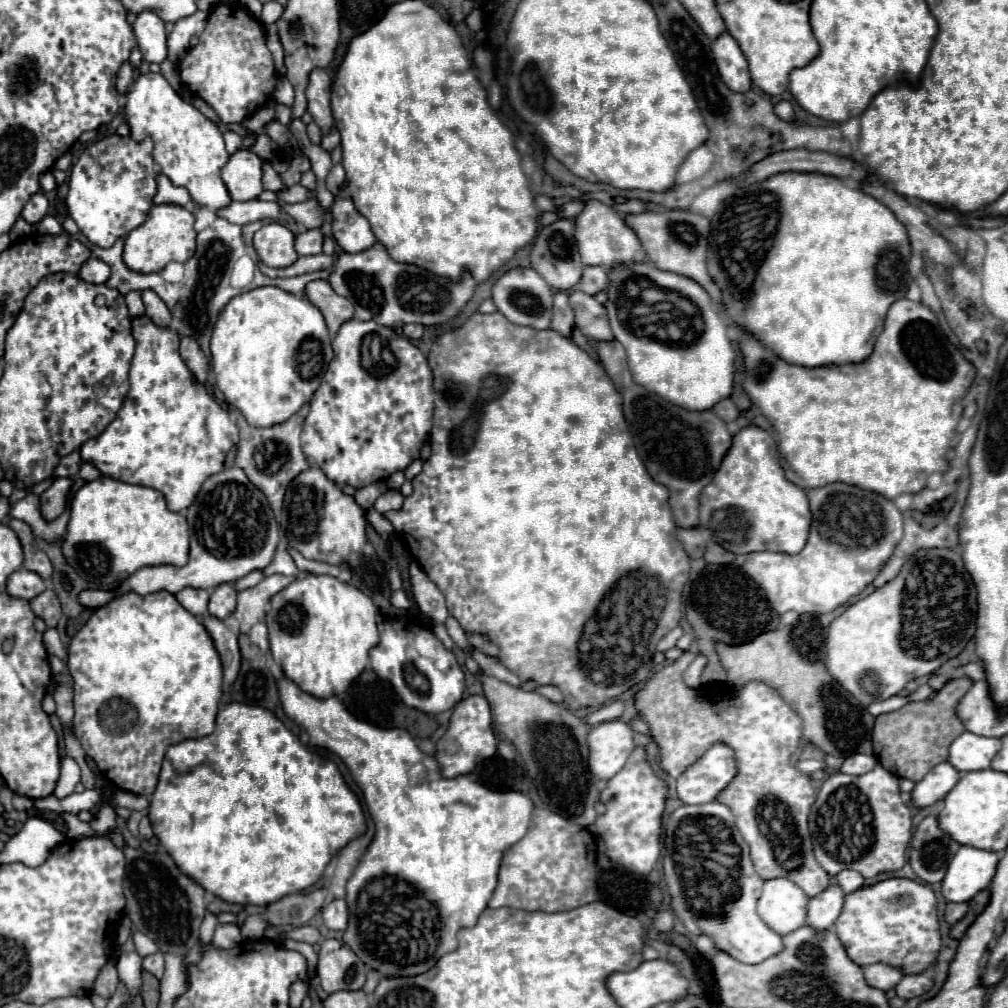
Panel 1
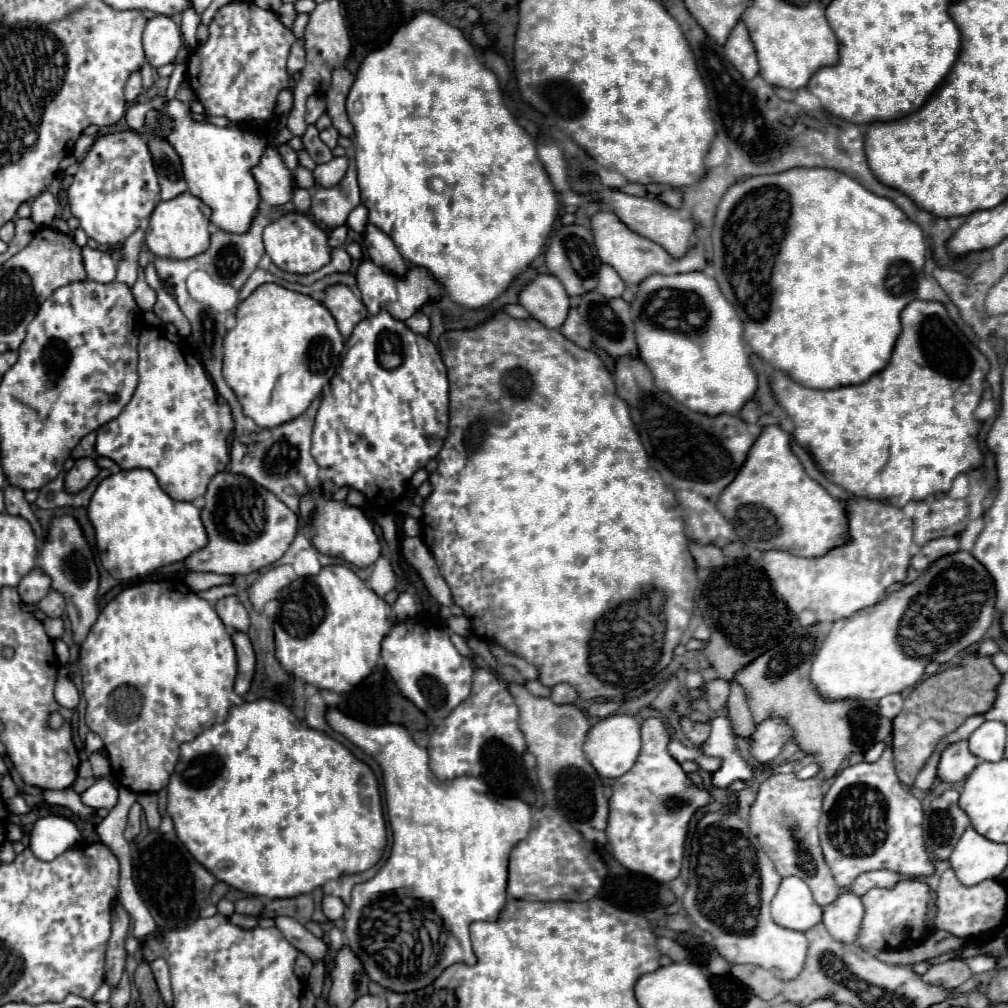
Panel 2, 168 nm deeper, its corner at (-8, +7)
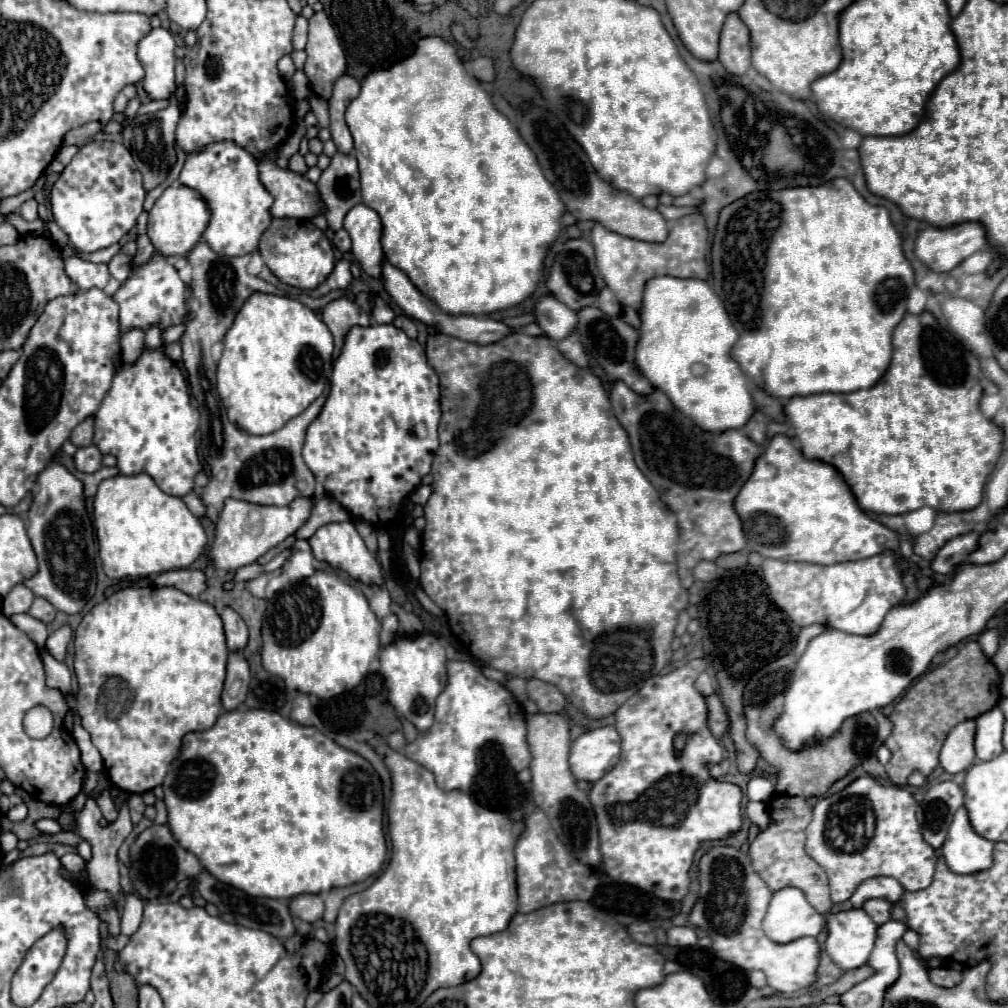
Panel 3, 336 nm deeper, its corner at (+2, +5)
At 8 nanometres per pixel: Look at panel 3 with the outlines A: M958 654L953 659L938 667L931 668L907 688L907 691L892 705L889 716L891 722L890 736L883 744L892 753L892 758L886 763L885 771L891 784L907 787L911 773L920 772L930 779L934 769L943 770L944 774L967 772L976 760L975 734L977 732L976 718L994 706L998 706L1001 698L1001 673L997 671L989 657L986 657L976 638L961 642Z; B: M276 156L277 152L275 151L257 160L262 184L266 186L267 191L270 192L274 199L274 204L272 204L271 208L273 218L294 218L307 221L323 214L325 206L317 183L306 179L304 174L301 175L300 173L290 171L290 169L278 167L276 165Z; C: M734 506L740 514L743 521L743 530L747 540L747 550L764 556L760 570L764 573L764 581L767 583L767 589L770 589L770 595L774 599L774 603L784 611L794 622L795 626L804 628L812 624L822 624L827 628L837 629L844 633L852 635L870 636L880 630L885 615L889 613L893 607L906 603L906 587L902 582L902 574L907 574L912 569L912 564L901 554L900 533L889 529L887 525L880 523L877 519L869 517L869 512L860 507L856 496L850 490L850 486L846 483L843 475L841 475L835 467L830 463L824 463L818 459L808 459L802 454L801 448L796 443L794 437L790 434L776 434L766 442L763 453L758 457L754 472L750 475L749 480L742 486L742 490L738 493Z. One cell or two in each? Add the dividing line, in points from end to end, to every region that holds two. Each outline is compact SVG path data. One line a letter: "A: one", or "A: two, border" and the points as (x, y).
A: two, border (975, 718), (961, 720), (947, 733), (938, 754), (938, 765), (940, 768)
B: one
C: two, border (765, 558), (831, 564), (866, 558), (888, 550), (895, 557), (895, 565), (901, 574)

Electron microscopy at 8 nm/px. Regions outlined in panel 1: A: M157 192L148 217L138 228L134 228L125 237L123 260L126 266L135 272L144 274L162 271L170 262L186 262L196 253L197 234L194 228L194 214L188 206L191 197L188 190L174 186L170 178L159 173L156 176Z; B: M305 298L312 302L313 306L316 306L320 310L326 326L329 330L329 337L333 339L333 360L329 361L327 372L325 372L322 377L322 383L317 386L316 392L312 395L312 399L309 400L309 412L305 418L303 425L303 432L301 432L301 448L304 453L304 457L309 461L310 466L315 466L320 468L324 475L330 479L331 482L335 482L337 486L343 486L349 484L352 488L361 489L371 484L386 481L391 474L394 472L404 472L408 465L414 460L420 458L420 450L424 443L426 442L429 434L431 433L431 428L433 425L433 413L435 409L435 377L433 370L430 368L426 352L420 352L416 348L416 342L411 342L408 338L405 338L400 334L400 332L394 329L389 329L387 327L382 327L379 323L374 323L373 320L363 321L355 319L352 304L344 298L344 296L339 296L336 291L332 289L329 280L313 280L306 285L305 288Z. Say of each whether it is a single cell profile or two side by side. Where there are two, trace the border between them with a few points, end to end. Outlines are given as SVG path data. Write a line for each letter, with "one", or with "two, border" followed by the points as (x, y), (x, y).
A: two, border (153, 205), (176, 203), (187, 207)
B: two, border (354, 319), (349, 319), (332, 338)

